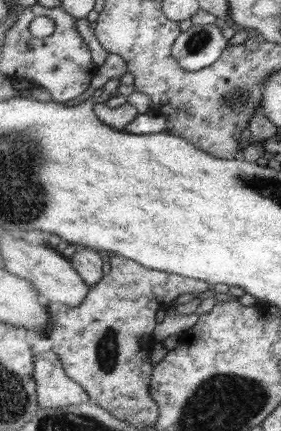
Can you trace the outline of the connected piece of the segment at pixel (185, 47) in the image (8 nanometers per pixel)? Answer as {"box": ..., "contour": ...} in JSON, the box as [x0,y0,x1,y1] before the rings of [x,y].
{"box":[171,24,227,72],"contour":[[[192,24],[174,39],[171,55],[184,70],[194,72],[210,68],[227,46],[227,39],[216,26]]]}

